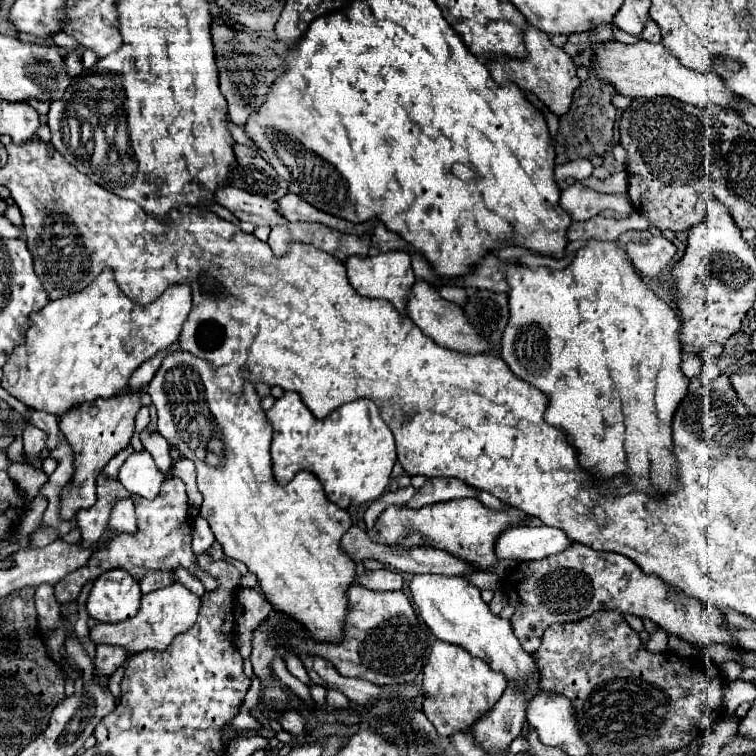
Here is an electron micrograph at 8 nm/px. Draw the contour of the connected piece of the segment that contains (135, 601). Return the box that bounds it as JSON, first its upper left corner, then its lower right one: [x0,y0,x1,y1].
[87,569,139,623]

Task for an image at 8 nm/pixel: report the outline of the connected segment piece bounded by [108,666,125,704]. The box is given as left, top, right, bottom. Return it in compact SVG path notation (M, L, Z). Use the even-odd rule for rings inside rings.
M121 666L117 671L109 678L108 689L113 694L116 704L119 704L121 699L120 683L124 675L124 666Z

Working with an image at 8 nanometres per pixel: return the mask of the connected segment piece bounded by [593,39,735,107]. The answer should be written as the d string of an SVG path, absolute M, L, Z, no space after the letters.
M639 39L633 45L625 45L619 41L597 43L597 47L593 47L593 69L601 81L613 83L617 93L633 99L673 97L683 103L691 103L695 107L707 107L709 103L727 107L735 99L735 95L727 91L719 75L703 75L699 71L693 71L681 65L679 59L671 51L667 51L661 43L649 43L645 39Z

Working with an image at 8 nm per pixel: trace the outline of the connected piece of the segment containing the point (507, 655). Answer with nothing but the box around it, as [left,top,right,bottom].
[409,575,537,689]

